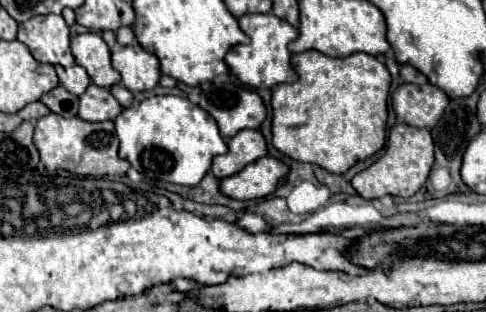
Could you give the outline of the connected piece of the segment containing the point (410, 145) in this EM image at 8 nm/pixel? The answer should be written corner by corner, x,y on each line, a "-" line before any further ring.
397,122
389,130
389,140
387,140
385,154
375,164
371,164
367,170
359,172
351,180
351,184
357,190
357,194
367,198
367,200
383,198
385,194
399,196
399,198
409,198
425,184
433,162
435,162
435,158
433,158
431,132
425,130
425,128
413,128
405,122

